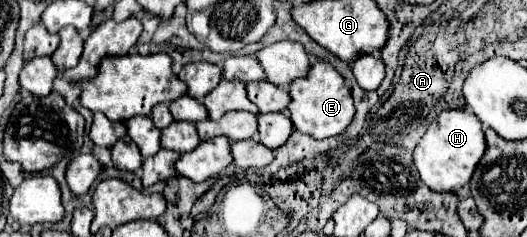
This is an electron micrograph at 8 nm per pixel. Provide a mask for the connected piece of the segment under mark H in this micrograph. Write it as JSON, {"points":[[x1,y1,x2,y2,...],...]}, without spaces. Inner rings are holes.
{"points":[[448,109,440,111,436,121,428,127,424,137,414,149,414,165,420,179,434,191,452,191,454,187,466,185,476,169,476,163,486,151,482,123,466,109]]}

